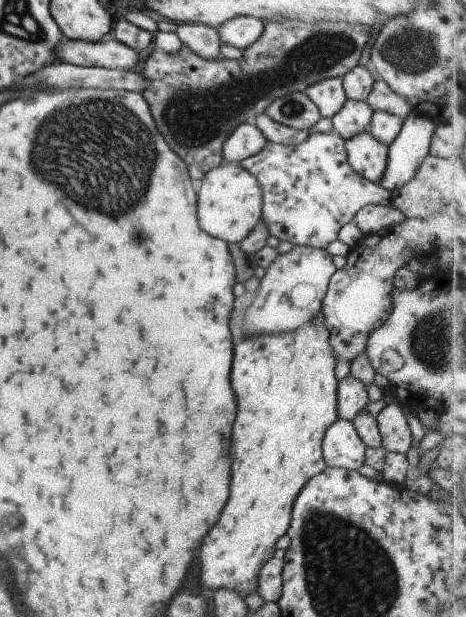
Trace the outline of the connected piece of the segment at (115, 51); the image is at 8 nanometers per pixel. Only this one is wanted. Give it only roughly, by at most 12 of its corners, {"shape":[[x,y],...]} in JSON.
{"shape":[[111,36],[96,43],[63,37],[60,63],[133,69],[137,52]]}

